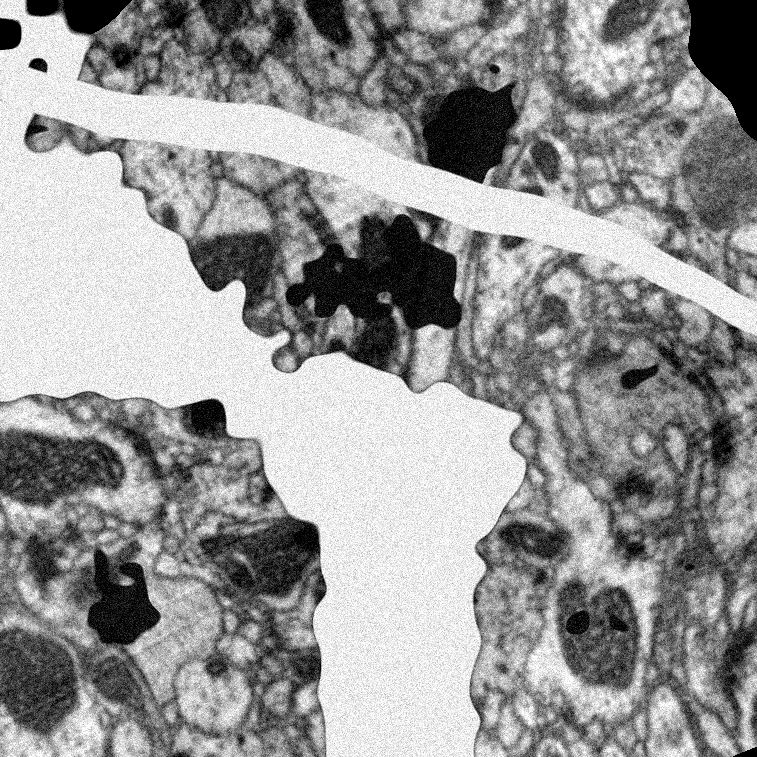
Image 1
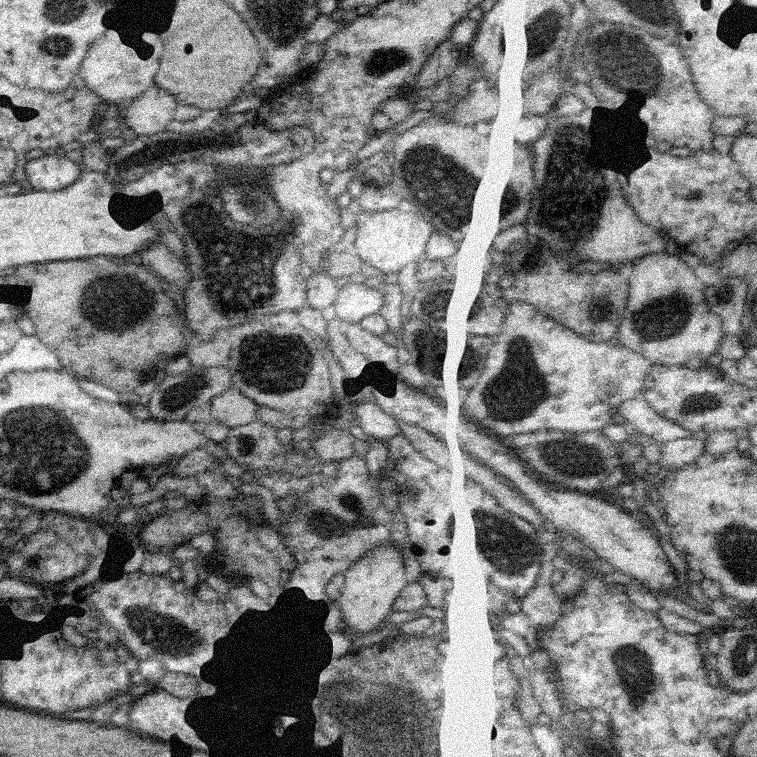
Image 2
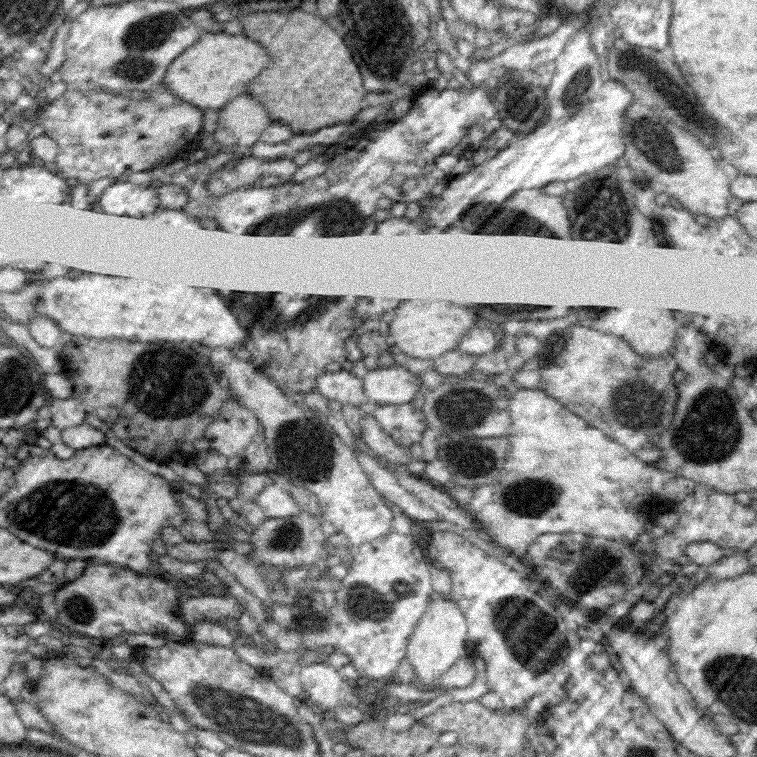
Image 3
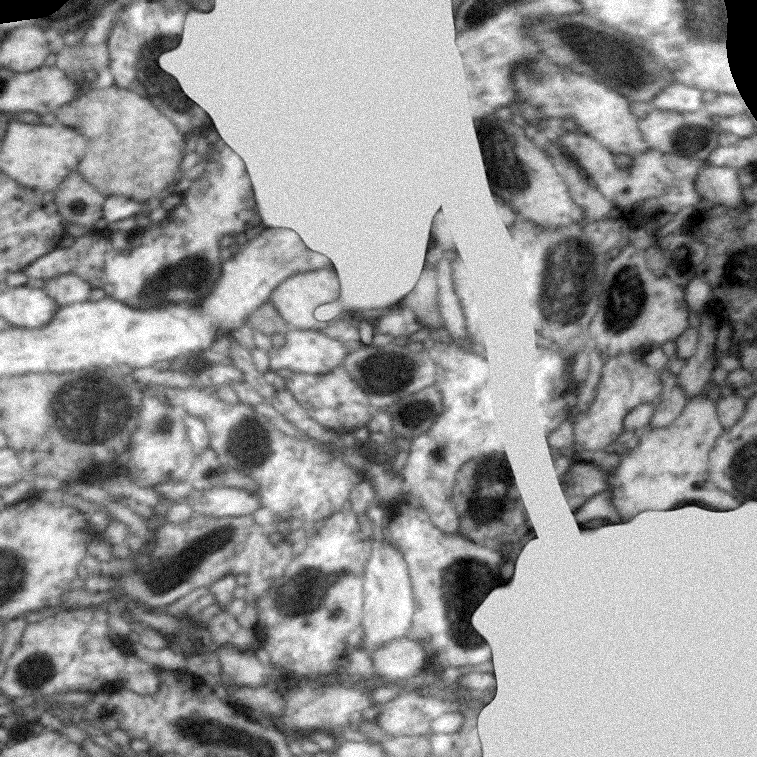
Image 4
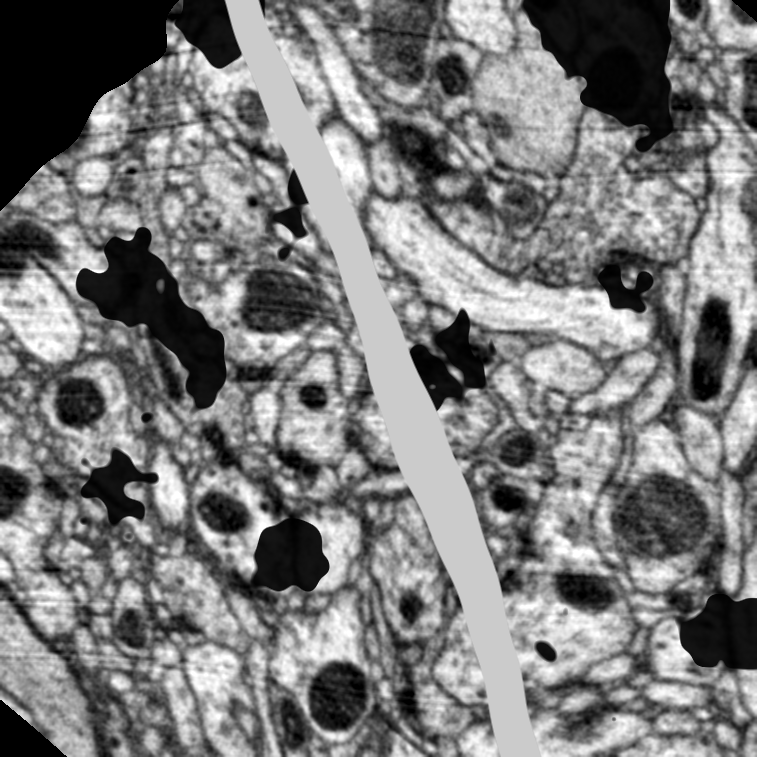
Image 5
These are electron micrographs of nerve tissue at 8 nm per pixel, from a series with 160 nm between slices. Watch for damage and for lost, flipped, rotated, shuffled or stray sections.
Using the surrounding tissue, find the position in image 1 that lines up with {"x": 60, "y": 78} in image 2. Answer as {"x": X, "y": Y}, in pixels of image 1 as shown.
{"x": 236, "y": 754}

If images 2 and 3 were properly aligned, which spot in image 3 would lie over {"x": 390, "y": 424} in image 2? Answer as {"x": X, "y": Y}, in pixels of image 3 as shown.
{"x": 419, "y": 516}

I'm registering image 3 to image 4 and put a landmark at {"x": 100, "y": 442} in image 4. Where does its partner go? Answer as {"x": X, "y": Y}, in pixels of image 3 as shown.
{"x": 169, "y": 415}

